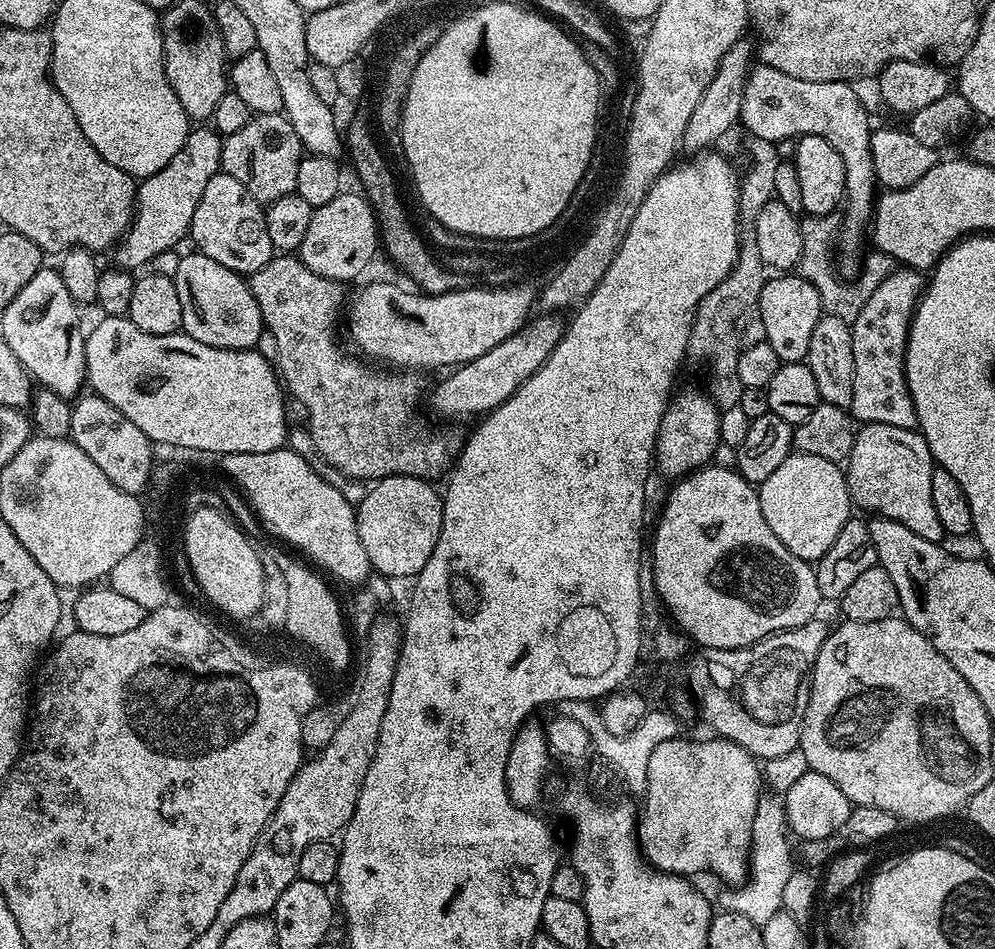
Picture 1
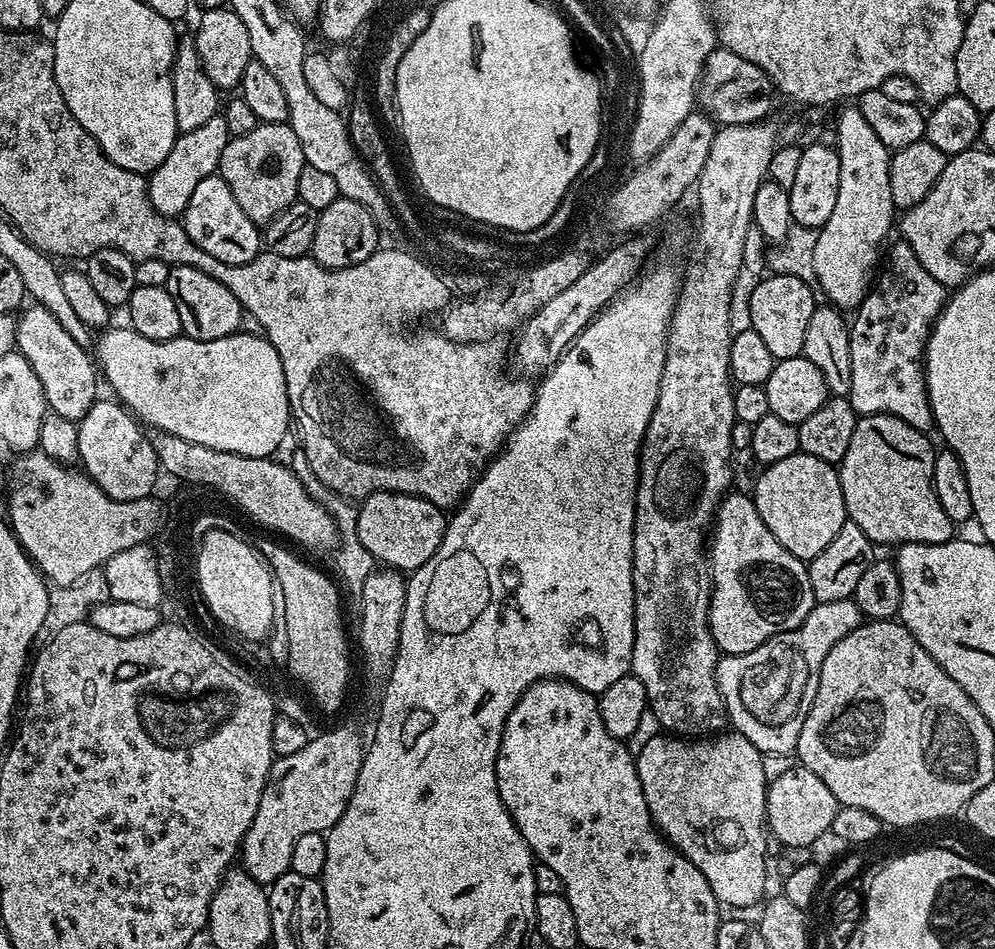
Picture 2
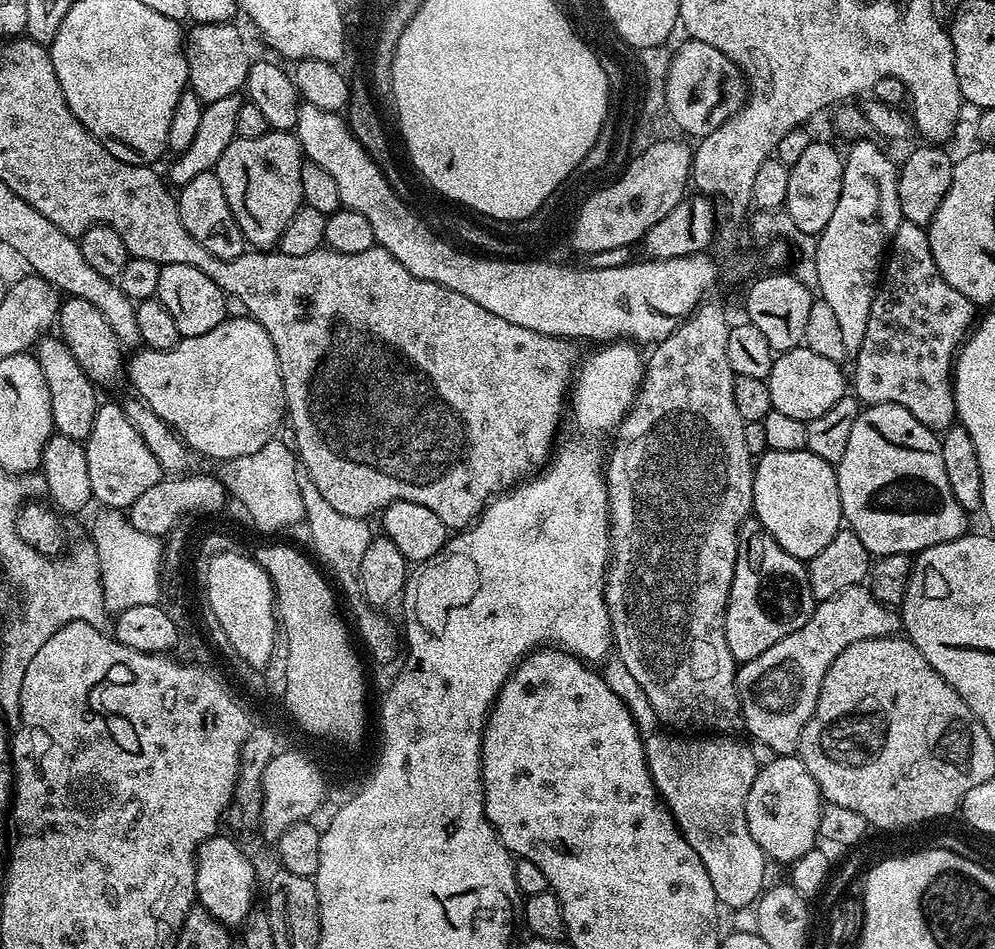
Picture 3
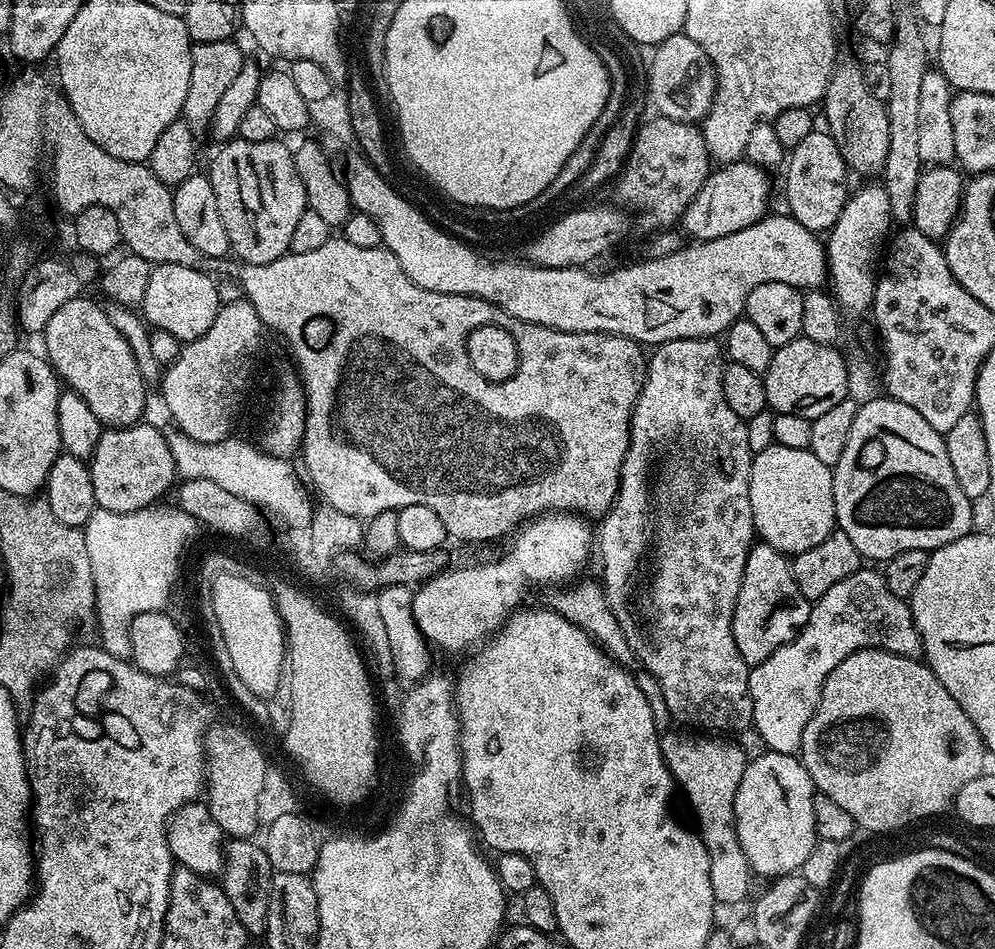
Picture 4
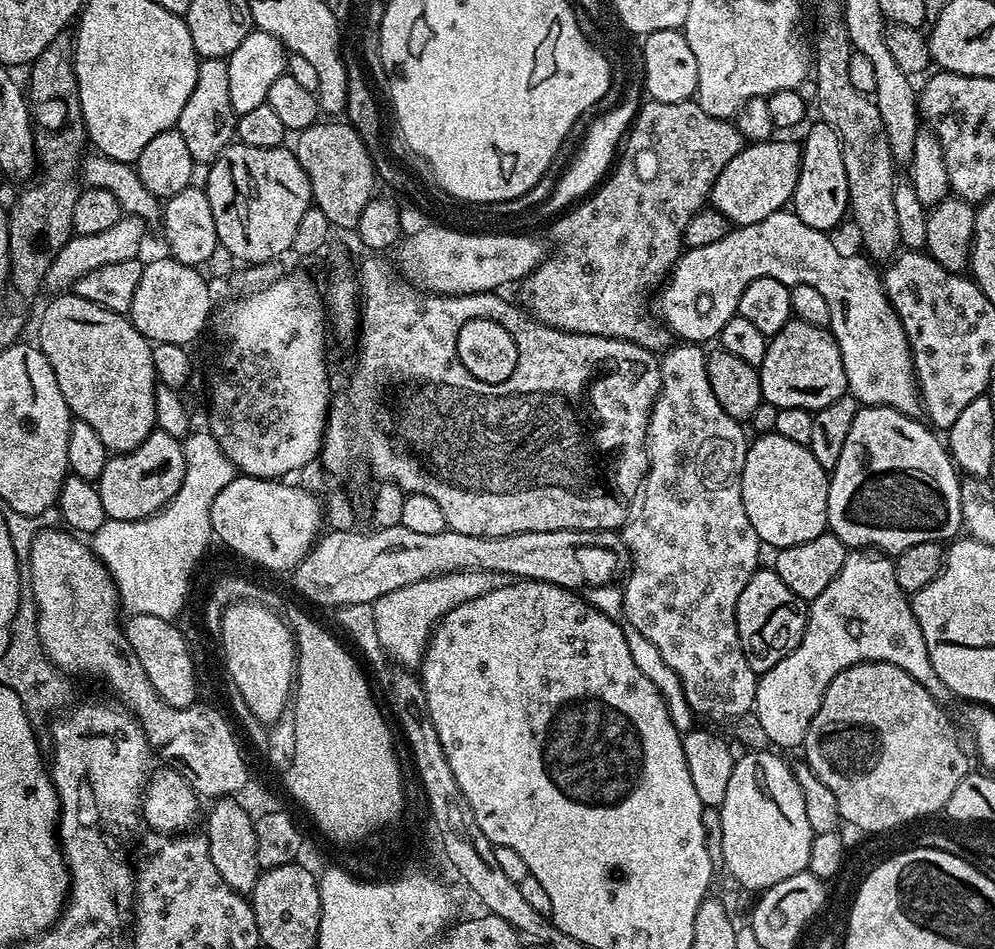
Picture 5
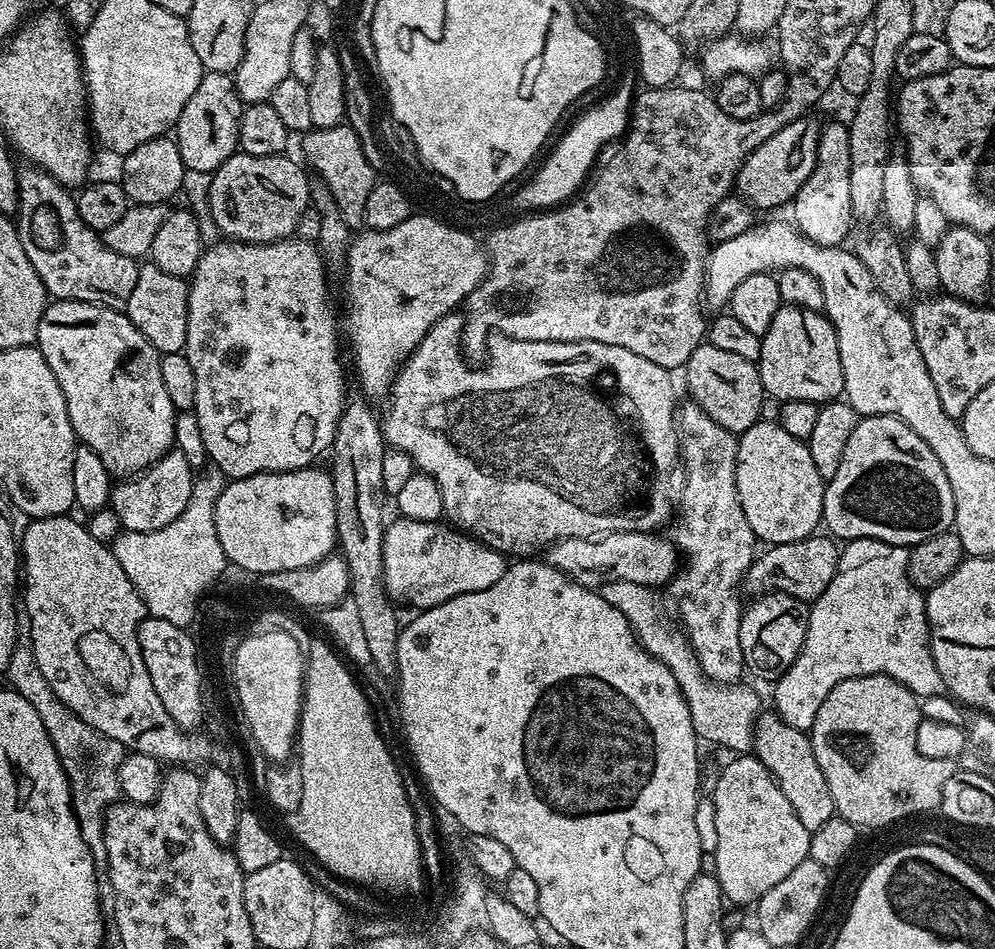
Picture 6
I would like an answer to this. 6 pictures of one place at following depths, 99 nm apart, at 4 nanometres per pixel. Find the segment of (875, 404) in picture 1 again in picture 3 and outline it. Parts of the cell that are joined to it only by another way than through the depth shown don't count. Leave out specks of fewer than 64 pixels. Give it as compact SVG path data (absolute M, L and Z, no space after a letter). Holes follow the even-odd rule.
M901 220L886 252L876 297L870 306L870 322L866 322L866 338L862 338L862 346L854 354L856 365L852 372L850 368L851 391L861 405L897 404L910 410L910 414L914 414L914 418L918 418L918 422L931 432L947 432L957 423L952 393L956 357L977 320L977 305L972 304L966 294L958 294L958 290L942 278L938 266L934 266L927 231L919 224Z

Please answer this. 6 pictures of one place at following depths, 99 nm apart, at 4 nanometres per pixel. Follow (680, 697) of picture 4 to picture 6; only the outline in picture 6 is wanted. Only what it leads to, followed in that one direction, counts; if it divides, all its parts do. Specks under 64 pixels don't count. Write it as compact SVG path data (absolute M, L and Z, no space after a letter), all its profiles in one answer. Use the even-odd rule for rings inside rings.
M695 402L679 405L678 431L684 489L678 492L678 511L671 525L670 539L682 557L682 567L666 591L676 603L679 627L704 673L721 686L731 686L746 672L740 641L740 596L744 576L758 555L756 535L750 530L750 522L746 522L738 498L738 436L726 431Z

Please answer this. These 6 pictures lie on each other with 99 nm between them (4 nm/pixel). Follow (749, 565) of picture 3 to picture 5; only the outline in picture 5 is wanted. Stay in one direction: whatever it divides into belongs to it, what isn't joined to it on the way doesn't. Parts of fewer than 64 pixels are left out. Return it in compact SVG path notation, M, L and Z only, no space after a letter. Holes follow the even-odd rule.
M761 567L746 582L746 590L738 594L736 607L736 625L738 638L742 642L742 650L746 654L746 662L750 662L750 670L756 673L769 672L786 654L790 654L802 642L809 605L801 600L786 582L771 567Z

